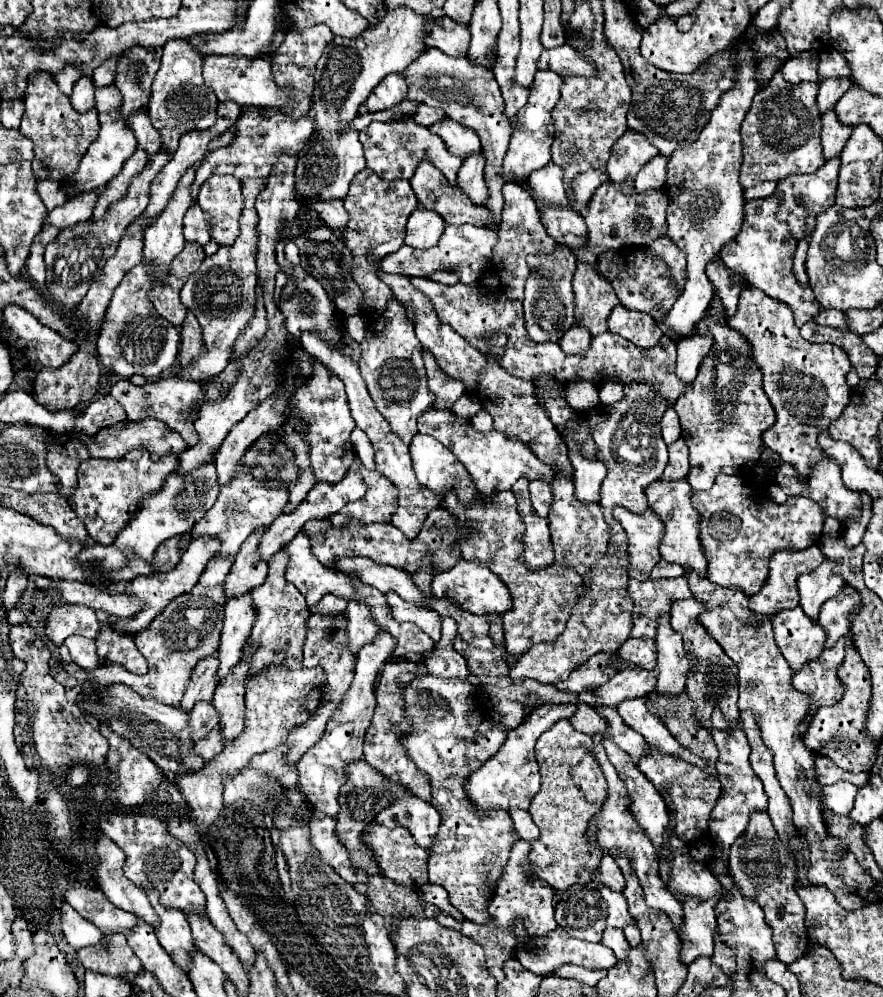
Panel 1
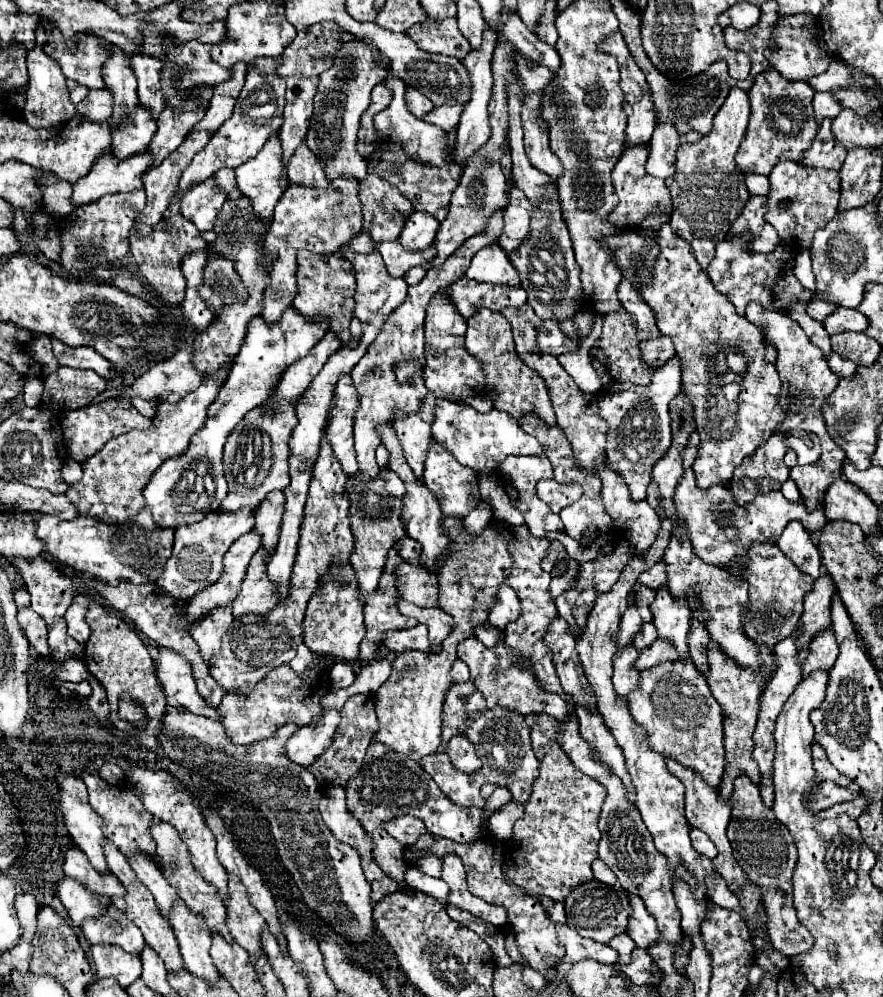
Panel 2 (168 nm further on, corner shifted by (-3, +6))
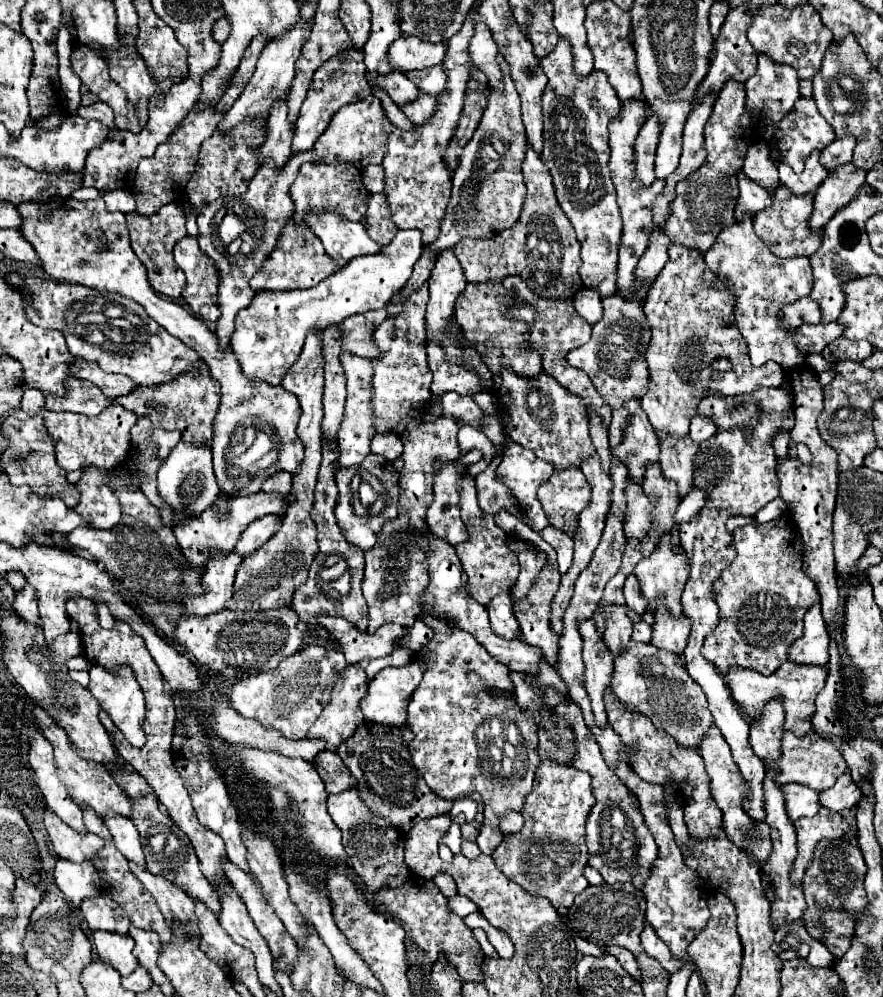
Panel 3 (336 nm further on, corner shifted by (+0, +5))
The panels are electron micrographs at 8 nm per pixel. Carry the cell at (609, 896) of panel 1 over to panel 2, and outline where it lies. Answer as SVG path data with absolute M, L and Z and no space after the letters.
M629 894L633 914L629 918L629 936L639 948L651 948L659 940L659 930L655 918L645 910L645 904L639 896Z

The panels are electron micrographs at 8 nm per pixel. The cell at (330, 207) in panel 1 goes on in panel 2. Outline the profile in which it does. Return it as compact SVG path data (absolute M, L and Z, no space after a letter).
M305 142L291 156L291 162L287 164L287 174L289 174L289 180L297 184L317 186L317 188L327 186L327 178L323 178L323 168L319 166L319 160L315 158L315 154L307 150Z

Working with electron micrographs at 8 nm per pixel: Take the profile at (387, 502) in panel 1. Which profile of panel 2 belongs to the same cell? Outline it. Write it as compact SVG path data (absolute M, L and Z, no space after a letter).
M381 468L379 476L385 480L387 492L389 492L391 496L397 496L397 498L403 498L403 496L405 496L405 484L401 482L401 478L399 478L395 472L391 472L389 468Z

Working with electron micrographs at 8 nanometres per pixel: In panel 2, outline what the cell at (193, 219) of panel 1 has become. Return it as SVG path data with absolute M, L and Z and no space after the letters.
M211 176L207 182L199 182L199 186L191 186L187 194L179 200L181 214L191 220L197 230L213 230L217 220L217 212L221 210L227 194L215 186L215 178Z

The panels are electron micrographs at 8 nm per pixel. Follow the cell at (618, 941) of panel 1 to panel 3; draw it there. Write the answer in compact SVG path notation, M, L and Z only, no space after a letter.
M614 945L614 947L608 947L606 951L608 951L610 955L614 955L614 957L620 961L620 965L622 965L634 979L640 981L640 969L638 969L638 963L636 963L634 955L632 955L626 947L618 947L618 945Z

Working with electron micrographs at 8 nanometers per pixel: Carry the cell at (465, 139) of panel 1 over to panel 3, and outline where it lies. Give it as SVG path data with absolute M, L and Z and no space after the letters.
M420 95L420 99L416 99L416 103L408 103L408 107L404 107L402 111L404 111L404 115L408 115L408 119L412 119L412 123L424 125L436 113L436 105L438 105L436 97Z

